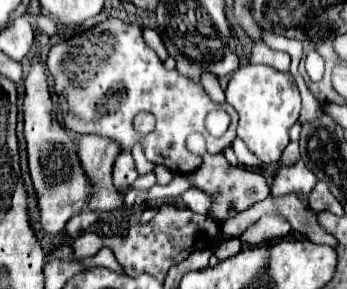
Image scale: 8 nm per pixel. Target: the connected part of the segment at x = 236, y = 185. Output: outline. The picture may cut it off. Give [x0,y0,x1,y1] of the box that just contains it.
[189,154,271,222]

